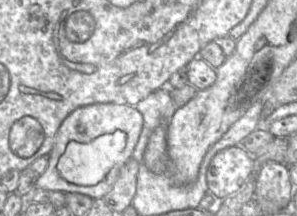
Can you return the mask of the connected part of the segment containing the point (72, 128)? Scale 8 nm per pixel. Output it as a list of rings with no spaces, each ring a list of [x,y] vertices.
[[[95,103],[75,109],[57,131],[49,163],[38,177],[36,188],[102,199],[113,188],[123,165],[132,158],[142,124],[143,117],[135,106]]]

